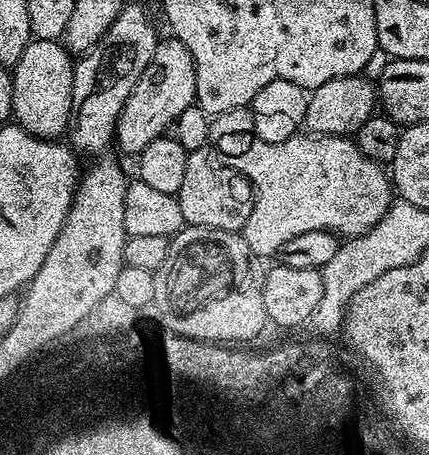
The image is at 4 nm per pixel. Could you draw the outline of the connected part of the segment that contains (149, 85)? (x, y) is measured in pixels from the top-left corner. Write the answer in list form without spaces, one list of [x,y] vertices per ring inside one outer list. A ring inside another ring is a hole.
[[[166,36],[159,41],[156,52],[152,52],[152,60],[140,80],[136,80],[136,88],[128,96],[124,108],[120,112],[117,149],[122,149],[130,156],[136,156],[152,140],[163,137],[166,130],[177,123],[178,117],[196,102],[196,68],[188,48],[176,37]]]

